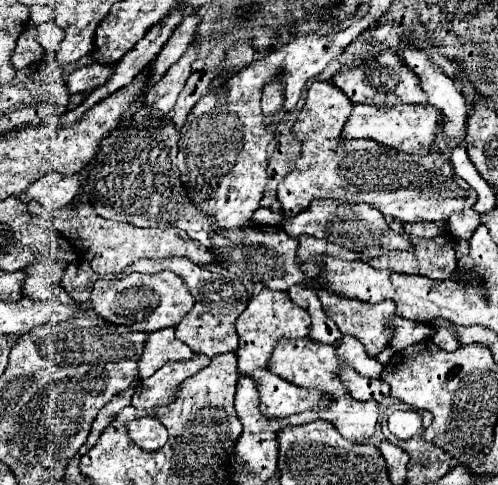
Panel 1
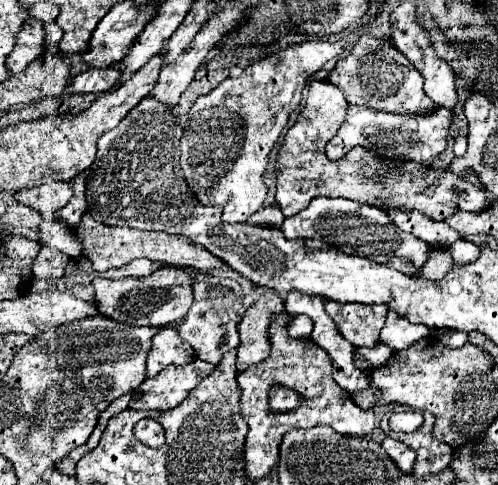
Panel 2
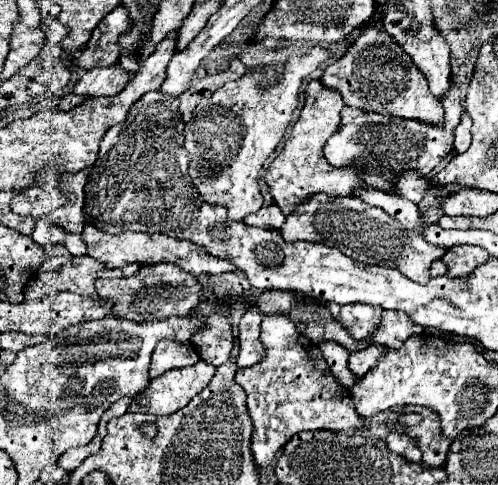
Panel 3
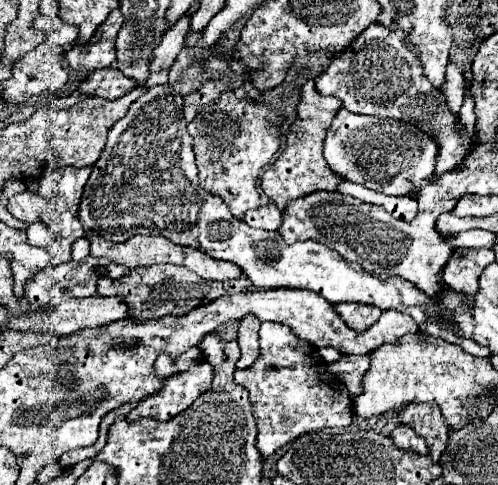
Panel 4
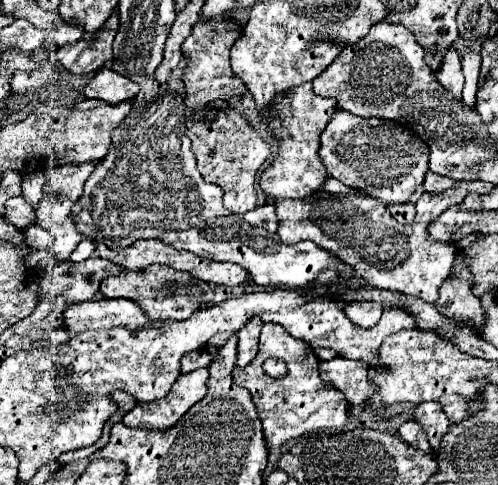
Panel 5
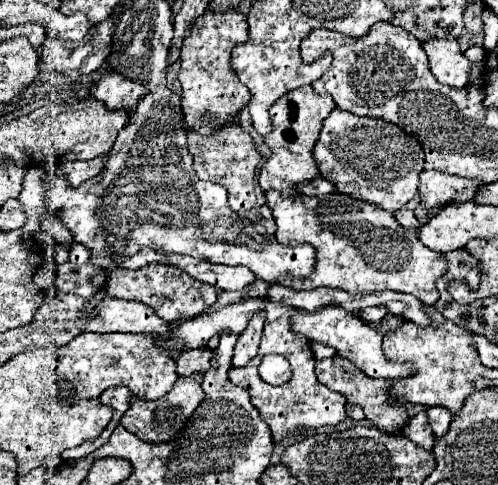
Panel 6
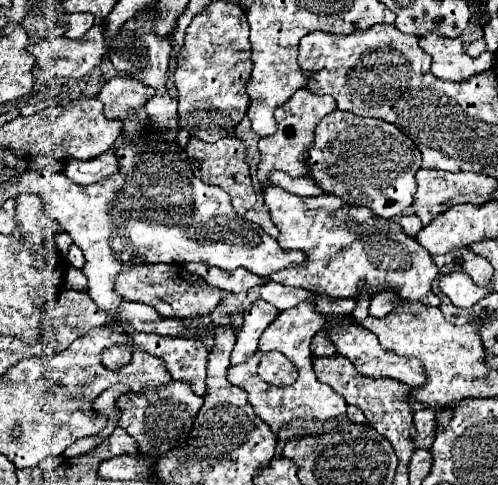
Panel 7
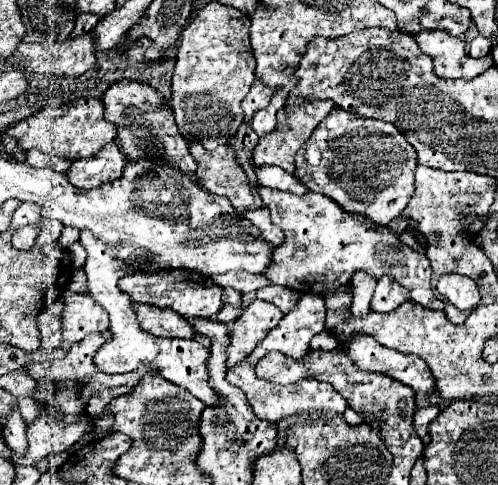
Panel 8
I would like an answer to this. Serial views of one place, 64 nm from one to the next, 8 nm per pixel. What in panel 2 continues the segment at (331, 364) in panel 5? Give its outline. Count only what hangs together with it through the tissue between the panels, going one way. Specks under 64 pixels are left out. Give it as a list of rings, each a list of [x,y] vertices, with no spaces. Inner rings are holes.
[[[380,342],[372,348],[360,348],[360,356],[354,356],[354,364],[356,364],[356,368],[360,368],[360,360],[364,360],[364,364],[372,364],[372,368],[374,368],[374,366],[386,364],[386,360],[390,356],[392,356],[392,350]]]

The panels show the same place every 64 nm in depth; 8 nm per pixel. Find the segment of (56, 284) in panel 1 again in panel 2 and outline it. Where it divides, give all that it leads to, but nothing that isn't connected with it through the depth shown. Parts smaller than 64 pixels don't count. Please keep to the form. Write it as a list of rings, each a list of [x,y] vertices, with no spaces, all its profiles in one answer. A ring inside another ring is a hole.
[[[42,246],[38,258],[32,266],[34,278],[60,278],[64,274],[64,268],[66,268],[68,260],[70,260],[70,256],[60,252],[58,248]]]

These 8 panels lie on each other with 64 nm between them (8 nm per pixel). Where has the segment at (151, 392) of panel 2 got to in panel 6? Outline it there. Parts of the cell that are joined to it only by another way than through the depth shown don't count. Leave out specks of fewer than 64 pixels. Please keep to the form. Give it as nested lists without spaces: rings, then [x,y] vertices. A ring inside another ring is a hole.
[[[200,374],[188,376],[188,378],[178,378],[176,384],[172,386],[172,390],[168,392],[168,396],[164,396],[160,400],[140,400],[138,396],[134,396],[130,400],[130,408],[124,412],[120,424],[128,432],[142,438],[144,442],[150,442],[150,444],[170,442],[170,440],[176,440],[178,432],[184,428],[184,424],[188,422],[188,418],[194,414],[196,406],[200,406],[202,400],[204,400],[204,390],[200,386]]]

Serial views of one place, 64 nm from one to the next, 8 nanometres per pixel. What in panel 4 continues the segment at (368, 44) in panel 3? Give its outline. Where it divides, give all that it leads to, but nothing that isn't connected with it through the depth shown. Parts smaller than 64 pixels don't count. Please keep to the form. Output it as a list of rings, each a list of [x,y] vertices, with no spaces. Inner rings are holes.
[[[378,22],[370,24],[366,32],[362,32],[352,42],[352,46],[332,58],[328,68],[320,76],[316,76],[316,90],[322,96],[340,98],[342,108],[354,114],[404,120],[420,128],[424,134],[432,136],[438,144],[434,168],[438,176],[450,170],[460,170],[466,156],[478,142],[476,134],[472,134],[468,146],[464,144],[464,140],[460,140],[460,128],[464,128],[464,124],[460,124],[460,118],[454,116],[448,108],[442,90],[432,86],[432,82],[424,76],[422,64],[418,60],[418,50],[408,48],[404,32],[384,28]]]

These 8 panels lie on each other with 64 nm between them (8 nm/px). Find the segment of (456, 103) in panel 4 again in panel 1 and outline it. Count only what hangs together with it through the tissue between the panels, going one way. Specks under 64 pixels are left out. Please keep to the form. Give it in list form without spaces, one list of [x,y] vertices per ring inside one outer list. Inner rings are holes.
[[[356,104],[348,116],[348,122],[344,124],[344,130],[340,134],[340,140],[358,140],[358,138],[370,138],[378,144],[384,144],[388,148],[396,148],[408,154],[424,154],[432,150],[432,144],[436,136],[440,134],[440,110],[432,106],[410,106],[402,104],[396,108],[376,108],[376,106],[364,106]]]

